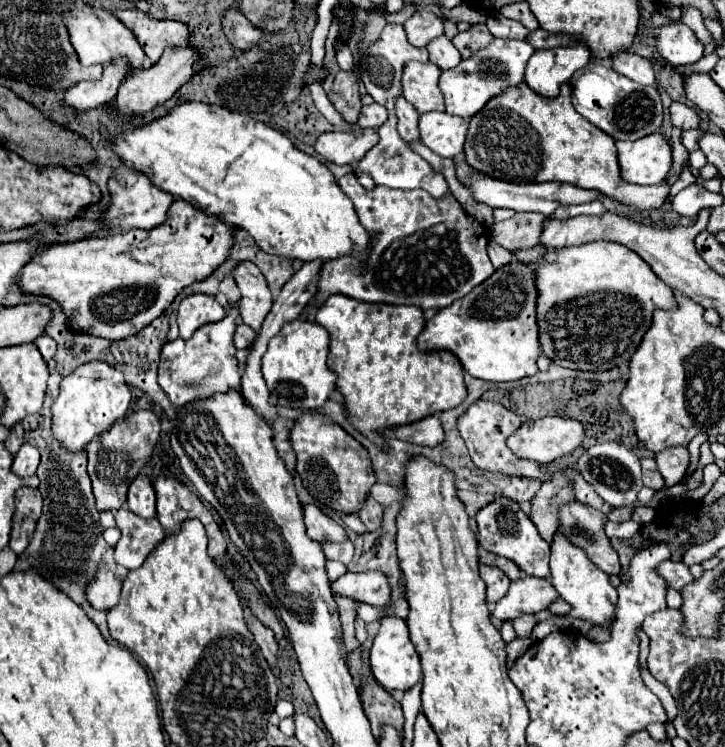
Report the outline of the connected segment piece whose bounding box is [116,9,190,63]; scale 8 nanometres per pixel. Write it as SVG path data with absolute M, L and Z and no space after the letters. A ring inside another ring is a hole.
M118 9L116 17L136 35L144 53L152 63L158 63L166 47L188 47L188 27L178 21L148 19L148 15L134 9Z

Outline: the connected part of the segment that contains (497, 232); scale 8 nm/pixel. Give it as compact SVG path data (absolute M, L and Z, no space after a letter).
M516 213L512 219L492 225L492 239L504 249L516 253L540 245L540 235L548 217L542 213Z

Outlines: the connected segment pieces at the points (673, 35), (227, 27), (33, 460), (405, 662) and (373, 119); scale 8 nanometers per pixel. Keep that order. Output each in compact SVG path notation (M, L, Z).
M670 23L654 31L658 53L672 65L690 65L702 57L704 45L684 23Z
M230 9L224 19L222 19L222 27L224 27L224 33L228 37L228 41L238 47L238 49L252 49L254 45L260 43L262 39L262 31L256 29L240 11L236 9Z
M24 443L24 445L20 447L20 451L14 455L12 471L14 471L18 477L32 477L32 475L36 475L38 461L40 461L38 449L32 447L30 443Z
M390 615L380 621L380 631L374 637L374 643L370 649L370 667L372 667L372 675L376 677L376 681L388 691L394 691L394 689L408 691L422 679L420 659L416 657L416 649L412 647L408 639L408 627L404 619Z
M372 103L372 105L362 107L358 125L360 125L362 129L368 129L368 127L378 129L380 125L386 123L386 119L388 119L388 109L382 107L382 105L378 105L378 103Z

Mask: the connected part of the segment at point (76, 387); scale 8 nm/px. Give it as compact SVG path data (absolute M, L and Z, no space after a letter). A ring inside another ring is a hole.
M100 361L82 365L60 383L60 395L52 405L52 435L66 451L84 451L92 439L108 431L116 421L124 419L130 399L130 389L120 371Z

